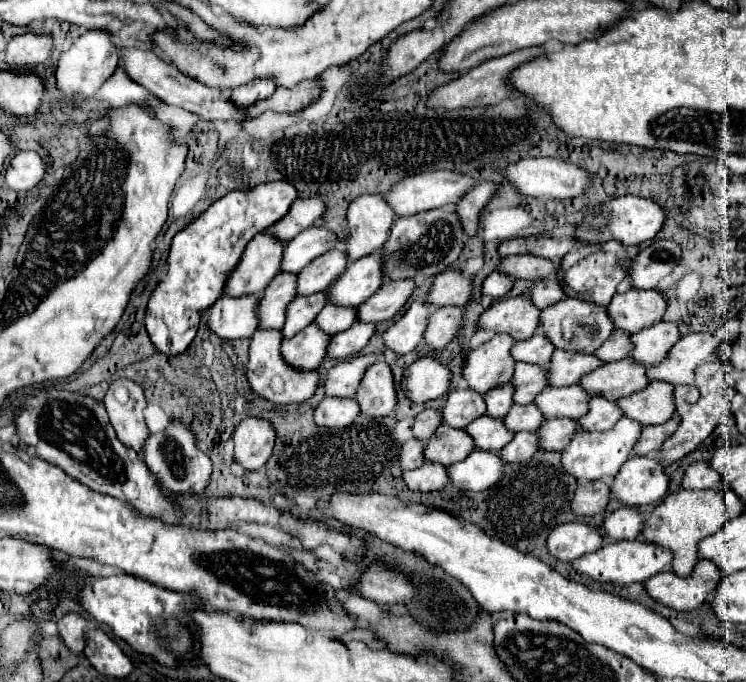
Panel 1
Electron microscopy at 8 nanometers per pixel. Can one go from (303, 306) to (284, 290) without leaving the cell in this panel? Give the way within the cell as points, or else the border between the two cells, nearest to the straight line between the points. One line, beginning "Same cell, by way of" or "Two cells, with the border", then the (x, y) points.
Two cells, with the border (281, 330), (285, 323), (285, 312), (288, 303), (290, 303), (290, 301), (293, 301), (297, 296)

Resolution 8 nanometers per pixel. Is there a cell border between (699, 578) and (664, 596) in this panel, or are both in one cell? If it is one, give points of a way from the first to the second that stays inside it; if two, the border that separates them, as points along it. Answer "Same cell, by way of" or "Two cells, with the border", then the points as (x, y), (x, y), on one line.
Same cell, by way of (684, 591)

